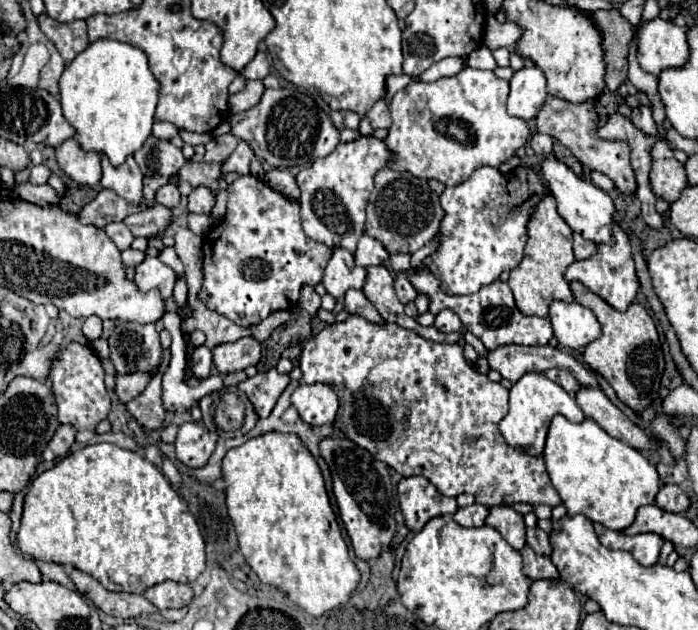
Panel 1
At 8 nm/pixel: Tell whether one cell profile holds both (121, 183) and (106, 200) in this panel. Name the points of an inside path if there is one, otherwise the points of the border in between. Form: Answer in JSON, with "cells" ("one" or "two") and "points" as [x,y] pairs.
{"cells":"two","points":[[100,188],[114,190],[114,193],[117,193],[119,196],[121,196],[123,200],[130,202],[130,205],[140,206],[141,210]]}

